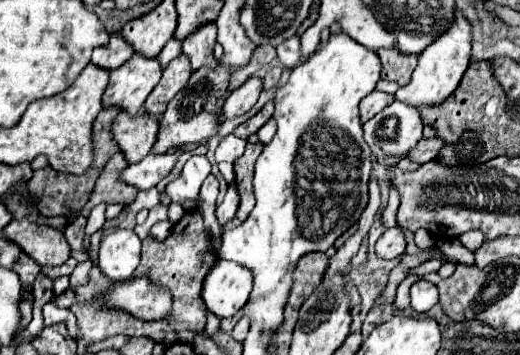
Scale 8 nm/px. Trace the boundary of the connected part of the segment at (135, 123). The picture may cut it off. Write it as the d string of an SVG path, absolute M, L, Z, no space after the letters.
M118 113L112 123L112 137L120 153L124 153L128 165L138 163L152 151L156 135L158 135L158 119L146 113L138 113L134 117L130 117L128 113Z

